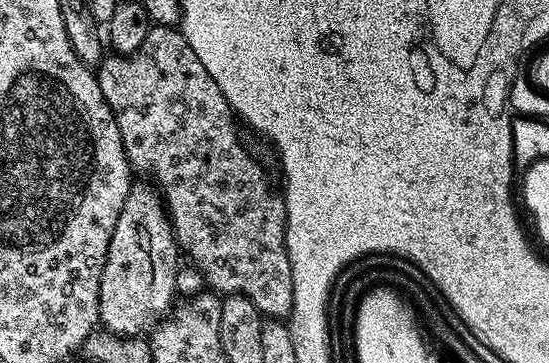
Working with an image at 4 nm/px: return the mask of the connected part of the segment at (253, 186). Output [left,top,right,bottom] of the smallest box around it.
[96,25,293,319]

